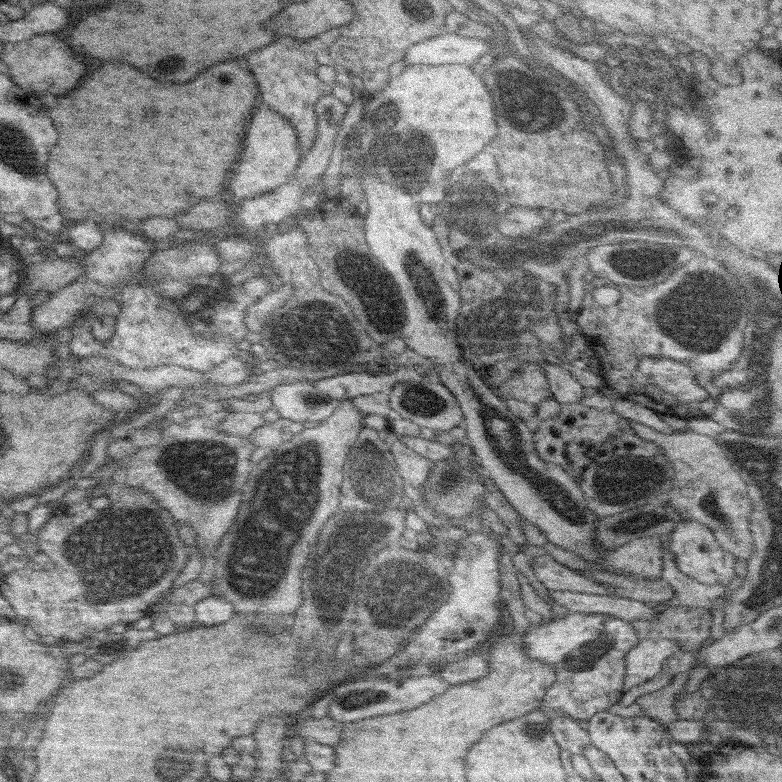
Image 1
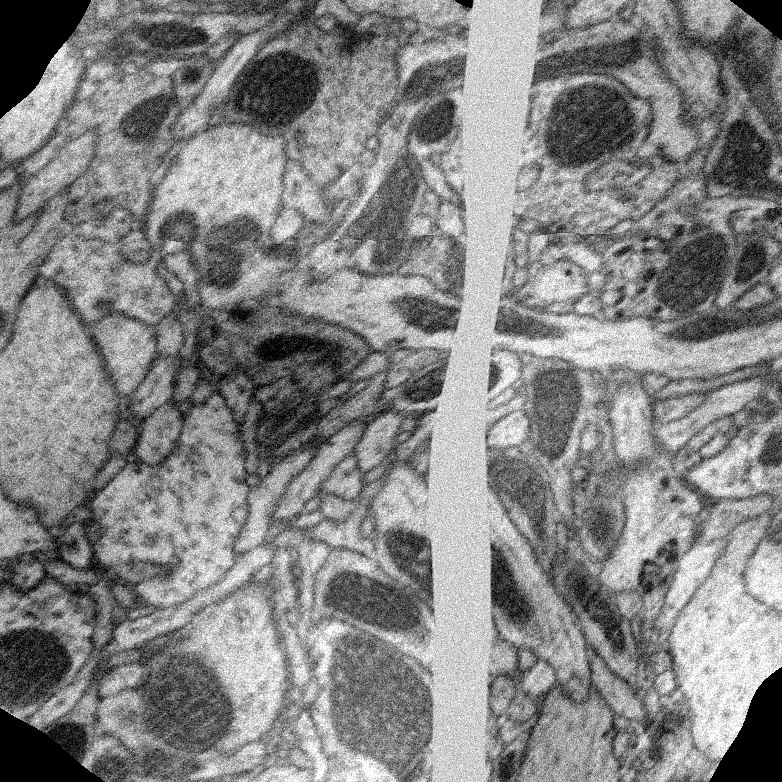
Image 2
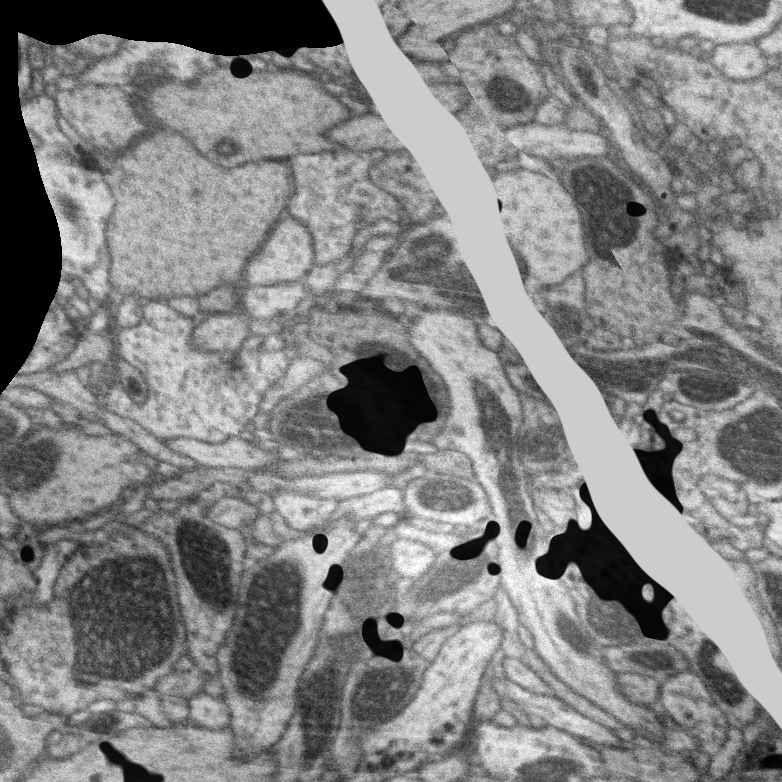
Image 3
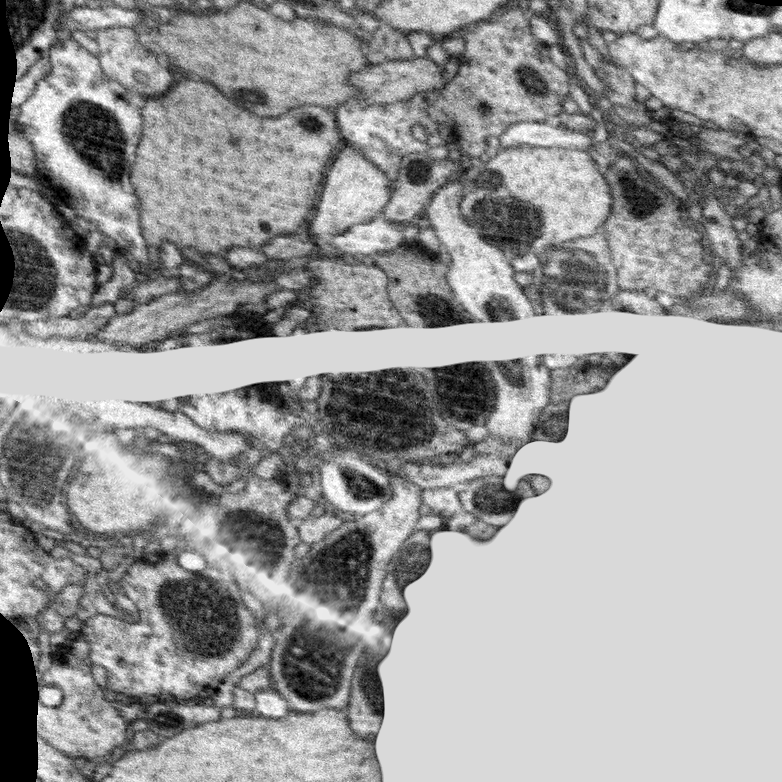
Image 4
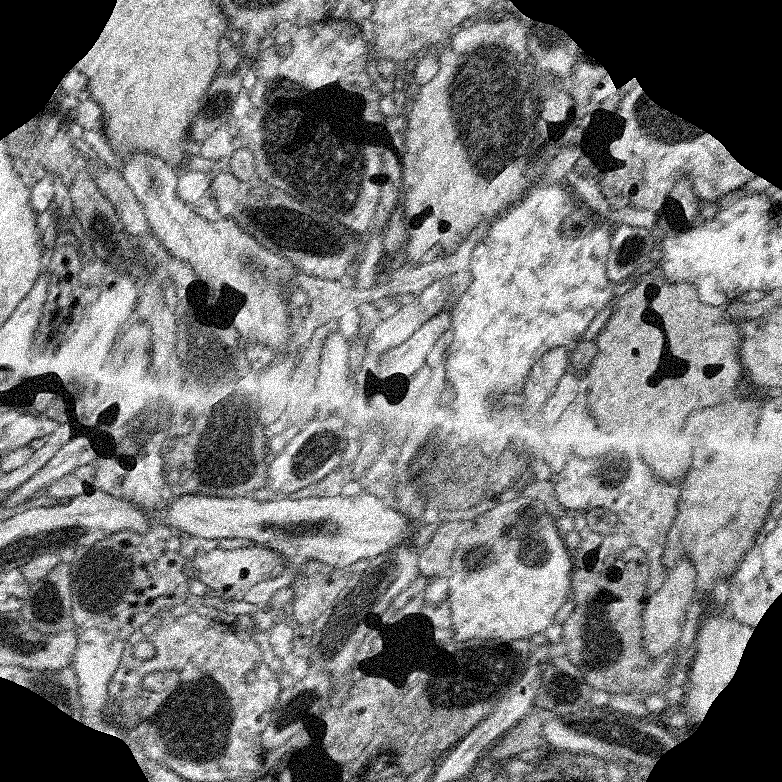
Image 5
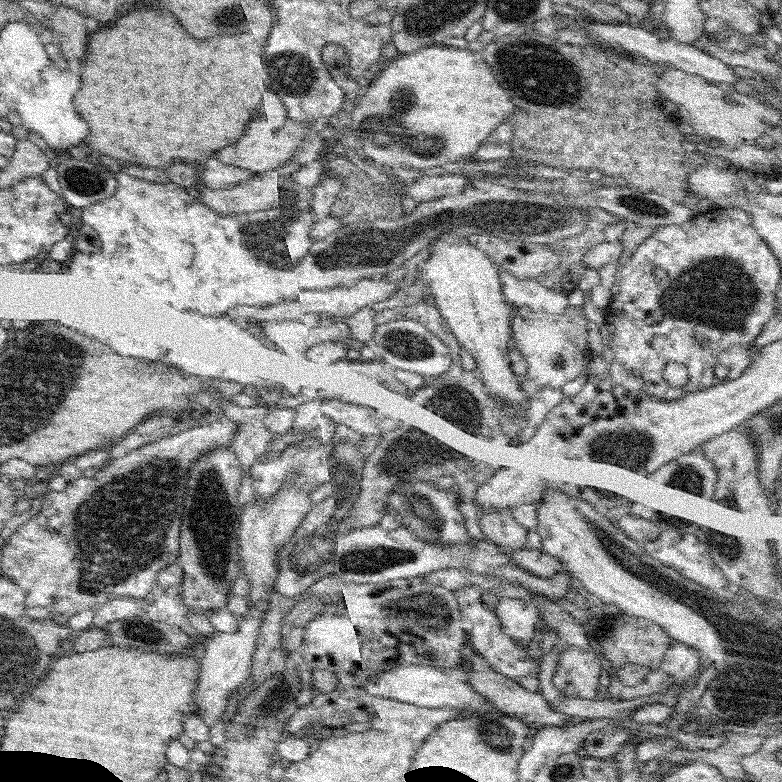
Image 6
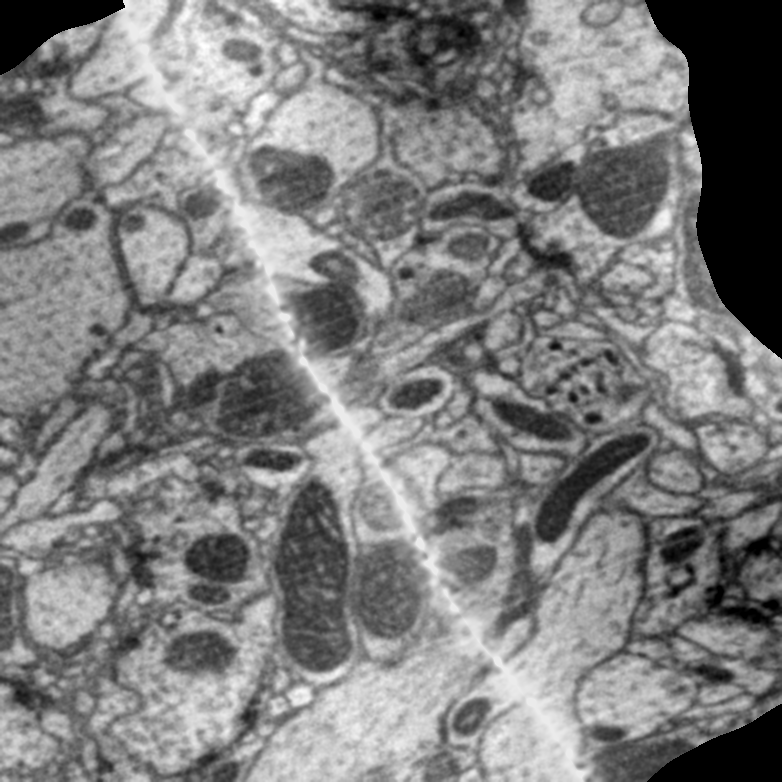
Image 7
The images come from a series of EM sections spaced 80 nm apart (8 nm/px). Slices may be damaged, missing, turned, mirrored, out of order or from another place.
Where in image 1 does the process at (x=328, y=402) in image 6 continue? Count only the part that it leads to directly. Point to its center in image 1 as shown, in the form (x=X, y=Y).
(x=413, y=469)

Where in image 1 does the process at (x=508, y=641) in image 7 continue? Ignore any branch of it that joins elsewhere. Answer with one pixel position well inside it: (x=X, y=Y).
(x=467, y=671)

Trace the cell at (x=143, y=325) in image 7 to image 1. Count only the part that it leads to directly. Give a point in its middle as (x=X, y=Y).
(x=209, y=215)

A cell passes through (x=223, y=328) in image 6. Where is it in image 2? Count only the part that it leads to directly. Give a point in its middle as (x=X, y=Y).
(x=340, y=444)

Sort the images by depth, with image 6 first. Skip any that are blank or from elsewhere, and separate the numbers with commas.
6, 5, 2, 3, 1, 4, 7

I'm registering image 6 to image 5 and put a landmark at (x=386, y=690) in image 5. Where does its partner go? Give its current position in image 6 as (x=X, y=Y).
(x=597, y=142)

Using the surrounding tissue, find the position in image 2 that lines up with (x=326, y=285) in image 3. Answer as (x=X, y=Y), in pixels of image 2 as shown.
(x=181, y=329)

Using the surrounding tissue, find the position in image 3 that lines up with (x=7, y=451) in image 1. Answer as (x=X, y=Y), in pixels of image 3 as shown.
(x=40, y=477)

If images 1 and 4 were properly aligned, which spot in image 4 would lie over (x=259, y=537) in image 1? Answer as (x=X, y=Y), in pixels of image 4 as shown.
(x=317, y=639)

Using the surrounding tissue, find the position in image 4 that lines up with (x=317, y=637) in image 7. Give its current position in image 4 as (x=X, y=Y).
(x=313, y=663)

